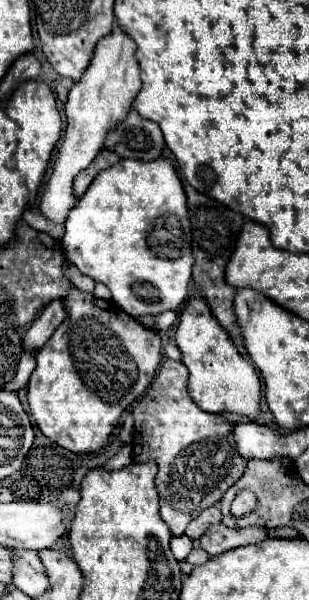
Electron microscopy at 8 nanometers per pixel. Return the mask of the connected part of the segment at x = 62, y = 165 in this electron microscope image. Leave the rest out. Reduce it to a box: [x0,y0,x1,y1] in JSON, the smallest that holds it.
[40,23,142,223]

